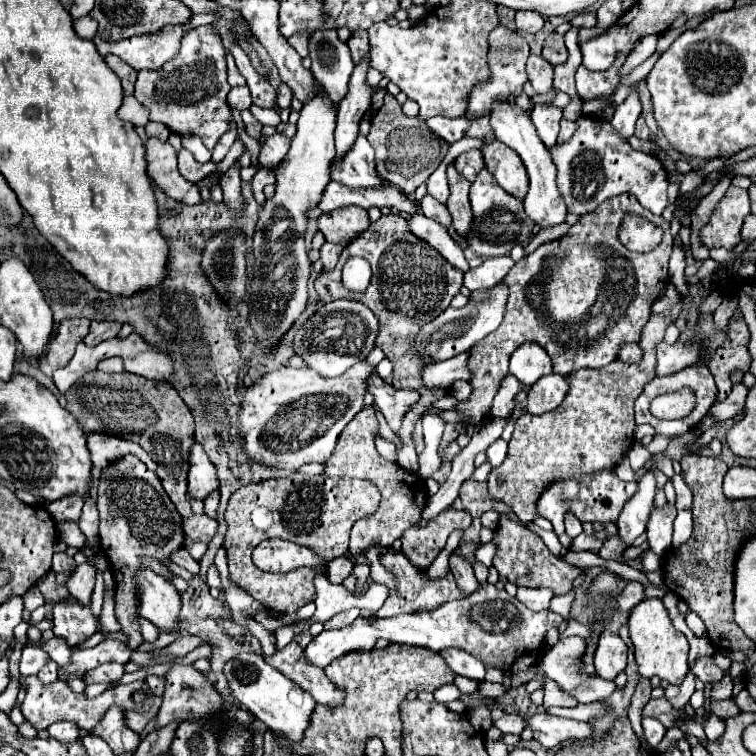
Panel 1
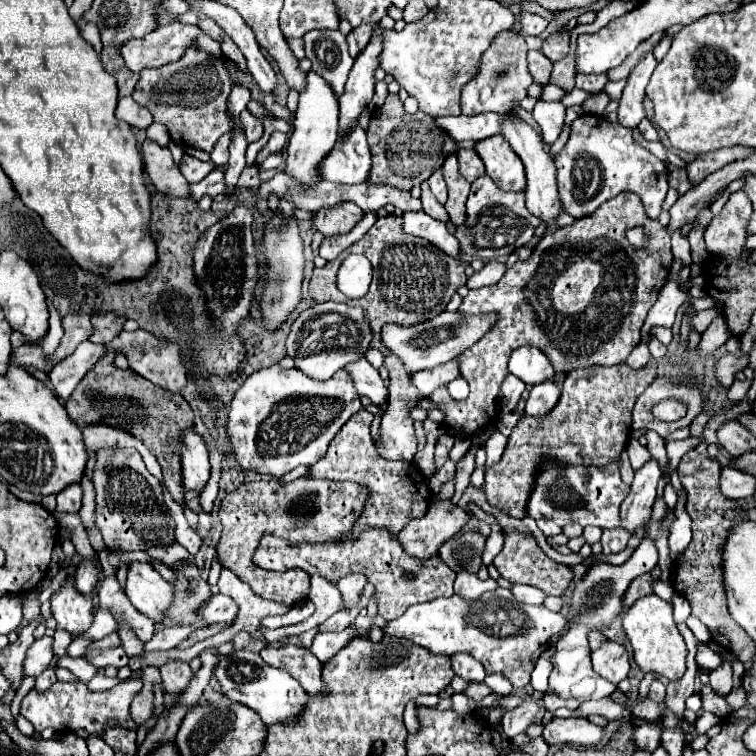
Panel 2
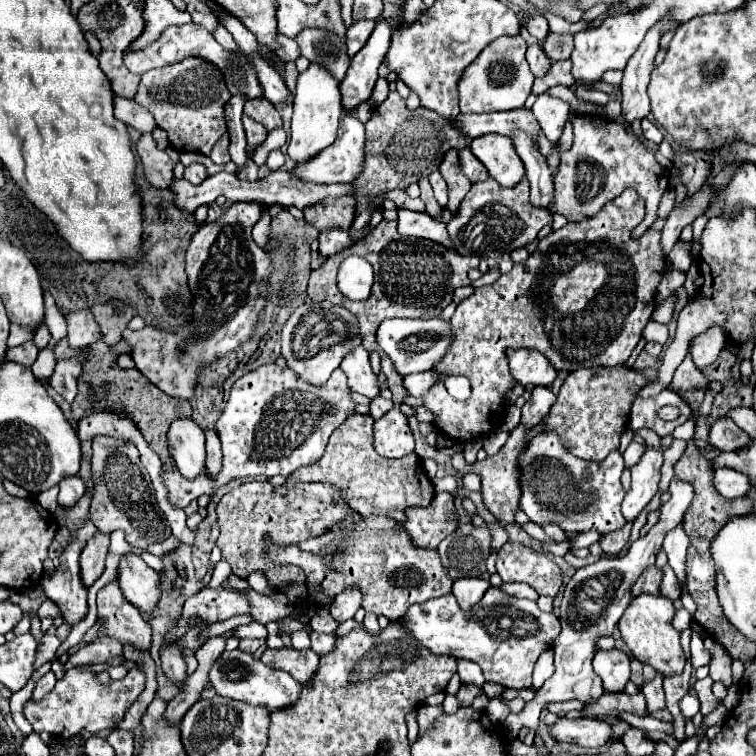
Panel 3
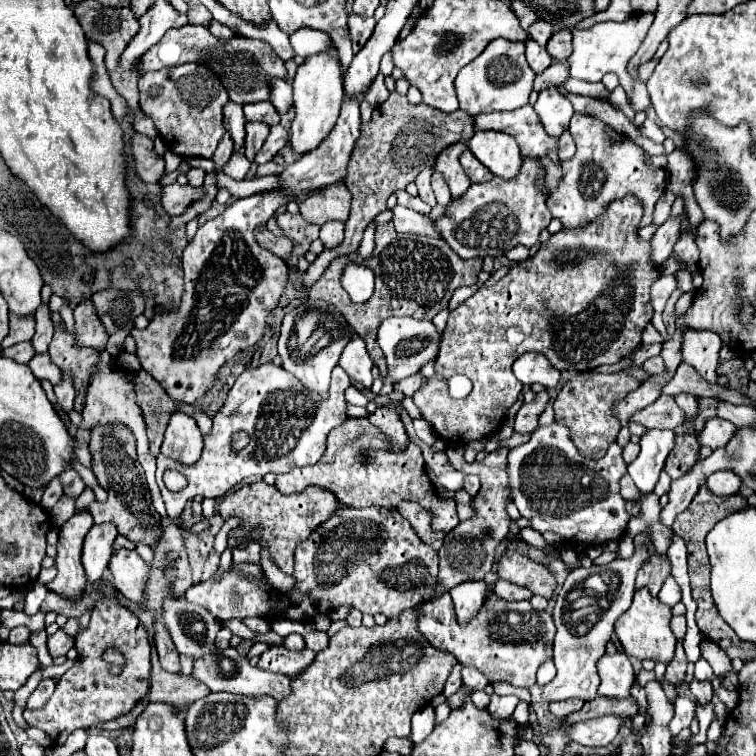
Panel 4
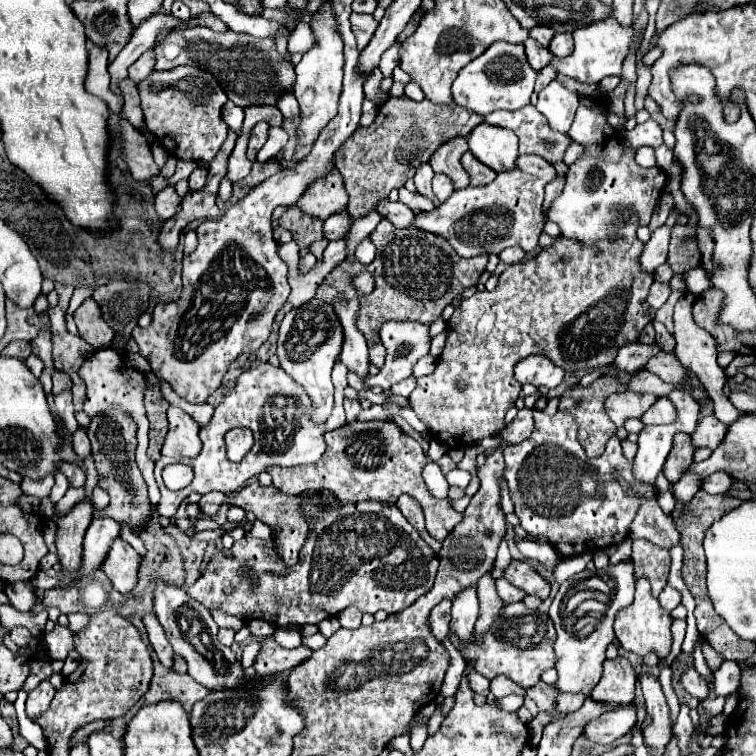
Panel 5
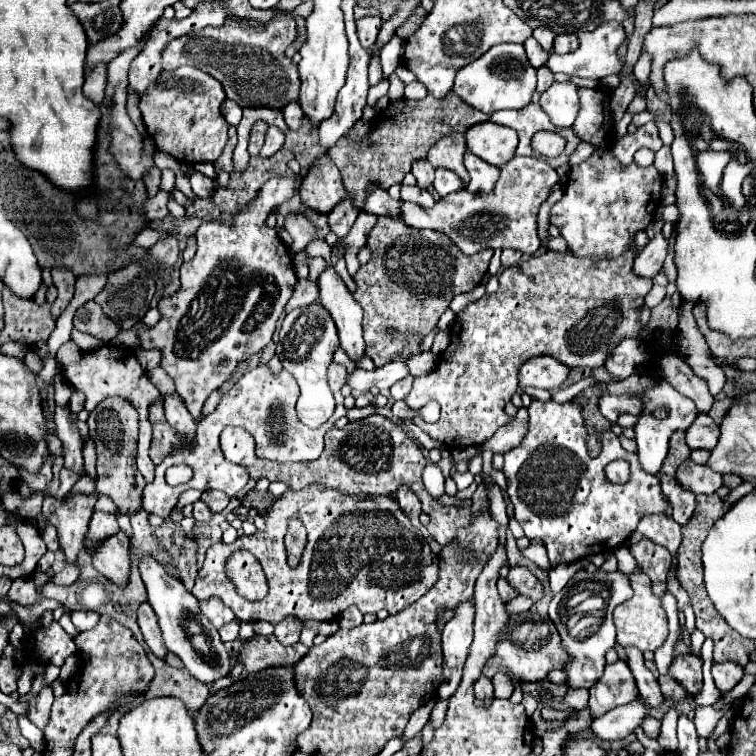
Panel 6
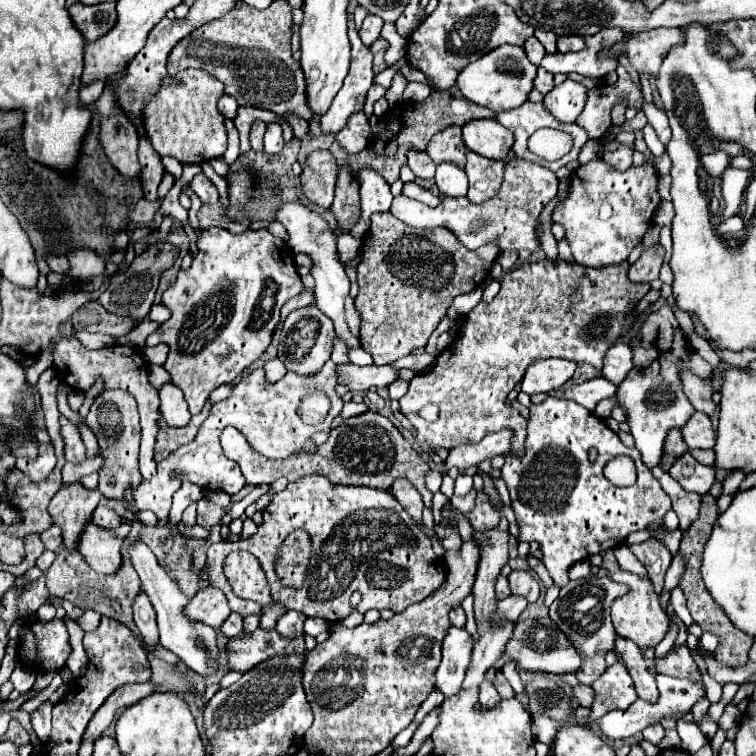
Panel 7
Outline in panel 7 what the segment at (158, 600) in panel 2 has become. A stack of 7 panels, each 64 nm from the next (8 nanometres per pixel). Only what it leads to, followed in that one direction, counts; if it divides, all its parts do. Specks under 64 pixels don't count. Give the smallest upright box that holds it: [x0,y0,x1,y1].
[76,520,130,574]

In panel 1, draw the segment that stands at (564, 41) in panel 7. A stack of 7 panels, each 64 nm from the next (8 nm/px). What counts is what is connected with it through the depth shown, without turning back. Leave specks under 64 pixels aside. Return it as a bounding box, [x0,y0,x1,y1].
[542,32,568,64]

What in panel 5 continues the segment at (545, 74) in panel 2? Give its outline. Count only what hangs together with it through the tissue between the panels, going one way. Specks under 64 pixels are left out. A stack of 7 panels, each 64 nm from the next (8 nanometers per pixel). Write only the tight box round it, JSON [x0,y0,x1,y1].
[524,38,552,72]

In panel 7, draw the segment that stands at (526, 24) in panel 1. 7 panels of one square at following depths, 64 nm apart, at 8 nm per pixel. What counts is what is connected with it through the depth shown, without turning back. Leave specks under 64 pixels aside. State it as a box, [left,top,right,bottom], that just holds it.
[534,30,558,54]

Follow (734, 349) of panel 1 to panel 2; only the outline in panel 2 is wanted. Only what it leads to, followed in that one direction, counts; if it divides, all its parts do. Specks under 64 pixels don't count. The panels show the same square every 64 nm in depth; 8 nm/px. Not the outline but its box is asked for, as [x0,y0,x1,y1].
[716,354,748,389]

